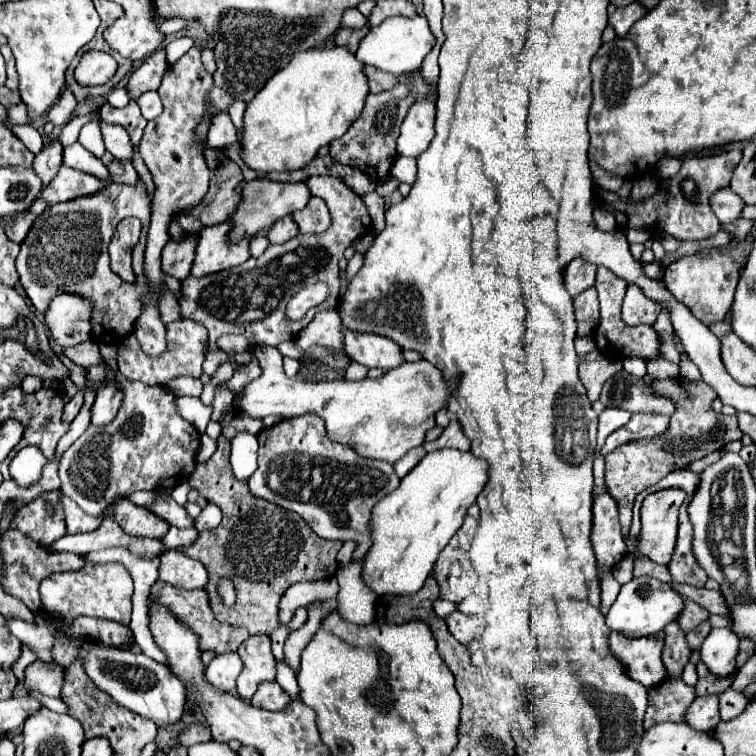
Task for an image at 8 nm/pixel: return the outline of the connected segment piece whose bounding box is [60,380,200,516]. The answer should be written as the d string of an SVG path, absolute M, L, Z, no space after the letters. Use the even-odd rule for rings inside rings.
M120 380L120 388L124 390L124 404L116 418L106 426L88 426L86 432L64 452L60 462L60 480L62 480L60 492L72 498L90 516L100 516L102 510L110 502L114 502L116 496L130 496L136 490L174 488L186 482L196 467L195 458L200 446L200 435L197 431L194 432L191 425L191 433L188 435L187 432L187 438L182 438L181 425L184 424L182 422L184 419L176 410L174 394L162 386L146 386L144 382L130 380Z

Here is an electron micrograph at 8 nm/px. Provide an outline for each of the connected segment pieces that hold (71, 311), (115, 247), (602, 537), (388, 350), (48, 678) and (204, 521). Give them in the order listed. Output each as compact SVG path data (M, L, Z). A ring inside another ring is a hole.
M60 294L58 298L54 298L54 302L50 302L50 310L46 312L44 322L60 346L74 346L90 340L90 324L86 312L90 312L90 306L86 306L82 298L74 298L72 294Z
M125 218L116 227L108 247L112 270L126 282L136 282L132 272L132 250L139 240L141 228L138 218Z
M610 494L594 498L594 526L592 526L592 544L598 558L598 568L602 564L616 566L624 558L624 538L618 522L618 508Z
M344 328L344 350L346 354L368 368L380 368L384 372L400 366L404 354L396 342L376 334L354 334Z
M36 660L25 669L24 688L26 690L36 690L40 694L60 698L62 696L62 682L64 682L64 672L61 666L50 667Z
M208 502L208 506L204 506L202 514L196 518L196 526L198 526L198 530L202 532L202 530L212 530L212 528L216 528L218 524L220 524L218 506L216 506L216 504L210 504L210 502Z

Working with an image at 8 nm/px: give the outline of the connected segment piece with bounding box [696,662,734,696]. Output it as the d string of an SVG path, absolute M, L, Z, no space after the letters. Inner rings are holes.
M702 662L696 666L698 670L698 684L696 684L696 696L704 696L704 694L722 694L724 690L728 690L732 686L734 674L732 676L714 676Z

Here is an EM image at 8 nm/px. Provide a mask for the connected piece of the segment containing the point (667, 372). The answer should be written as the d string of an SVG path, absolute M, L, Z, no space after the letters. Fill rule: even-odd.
M660 360L660 362L648 362L648 374L654 380L662 380L662 378L672 378L678 376L678 366L668 362L668 360Z

